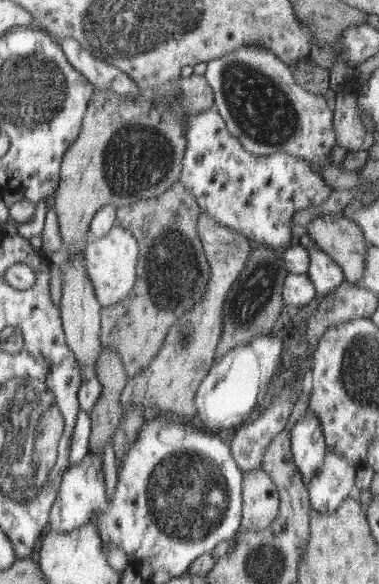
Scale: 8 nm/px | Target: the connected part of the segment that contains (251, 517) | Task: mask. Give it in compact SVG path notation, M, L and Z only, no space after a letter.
M262 469L246 471L244 498L244 531L263 531L280 515L280 491L273 478Z

